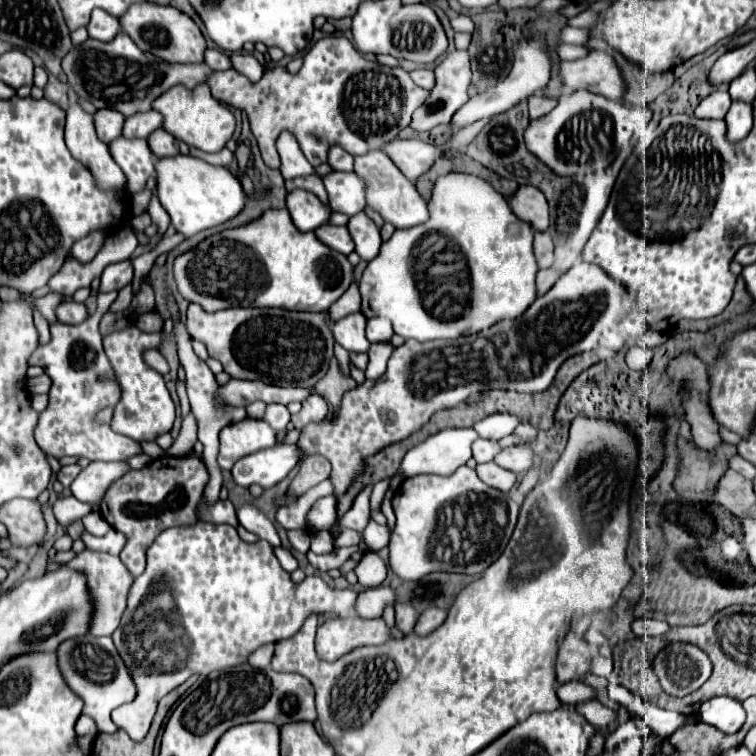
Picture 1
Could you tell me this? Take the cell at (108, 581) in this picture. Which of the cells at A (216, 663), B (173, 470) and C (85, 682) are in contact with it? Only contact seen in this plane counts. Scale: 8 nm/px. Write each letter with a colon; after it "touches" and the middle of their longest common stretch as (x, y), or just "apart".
A: touches (124, 608)
B: touches (126, 567)
C: touches (98, 636)

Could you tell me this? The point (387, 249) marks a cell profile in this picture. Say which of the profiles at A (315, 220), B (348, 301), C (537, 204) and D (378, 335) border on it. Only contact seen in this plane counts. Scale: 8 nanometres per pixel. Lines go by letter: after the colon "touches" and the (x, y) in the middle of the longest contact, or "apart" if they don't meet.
A: apart
B: touches (360, 297)
C: touches (518, 217)
D: touches (384, 317)

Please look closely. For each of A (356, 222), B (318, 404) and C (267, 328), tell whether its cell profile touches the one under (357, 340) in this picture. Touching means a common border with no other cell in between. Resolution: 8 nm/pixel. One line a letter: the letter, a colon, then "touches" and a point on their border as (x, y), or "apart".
A: apart
B: apart
C: touches (332, 334)

